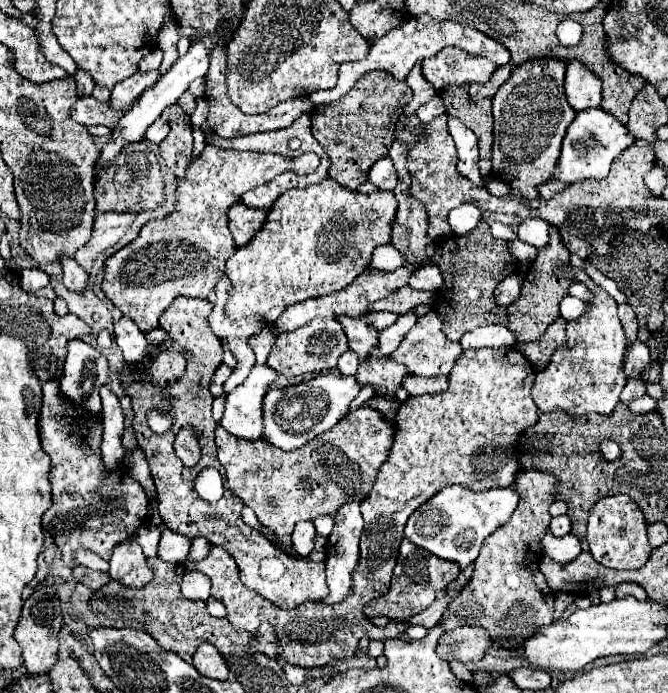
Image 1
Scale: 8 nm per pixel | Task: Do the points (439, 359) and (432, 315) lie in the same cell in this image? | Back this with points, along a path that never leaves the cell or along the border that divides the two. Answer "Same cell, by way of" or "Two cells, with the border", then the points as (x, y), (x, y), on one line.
Same cell, by way of (428, 337)

